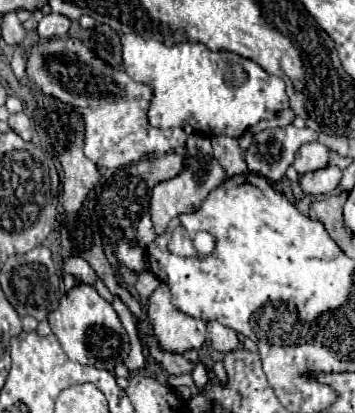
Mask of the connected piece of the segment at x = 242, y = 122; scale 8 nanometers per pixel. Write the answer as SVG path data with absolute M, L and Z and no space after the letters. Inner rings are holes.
M120 35L122 67L140 83L154 87L154 99L148 119L154 127L184 127L204 135L240 137L260 121L274 119L278 111L288 109L284 81L266 73L252 59L230 51L210 51L202 43L176 43L172 47L144 39L140 35Z

